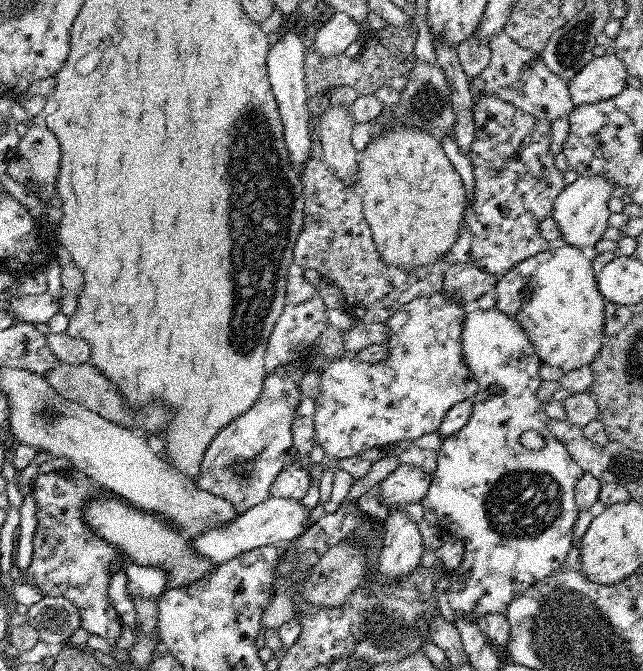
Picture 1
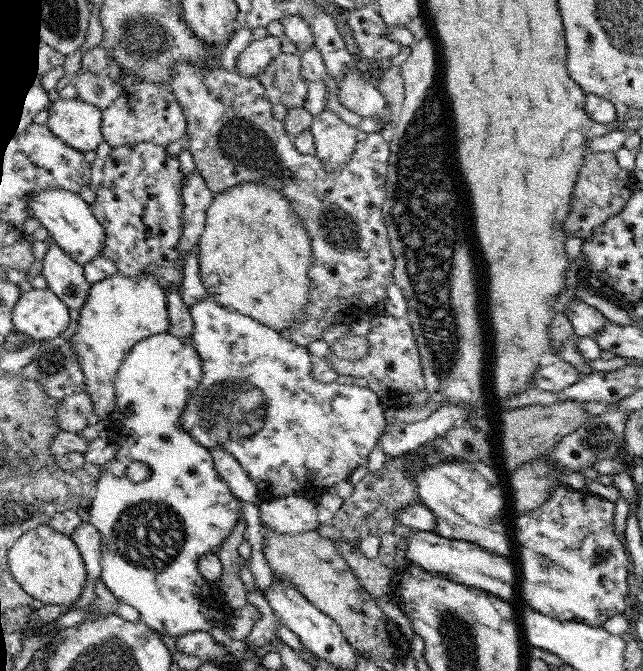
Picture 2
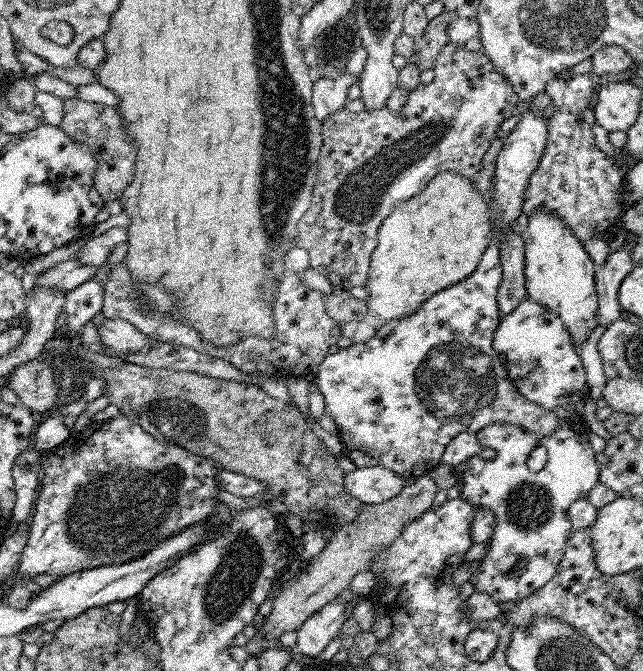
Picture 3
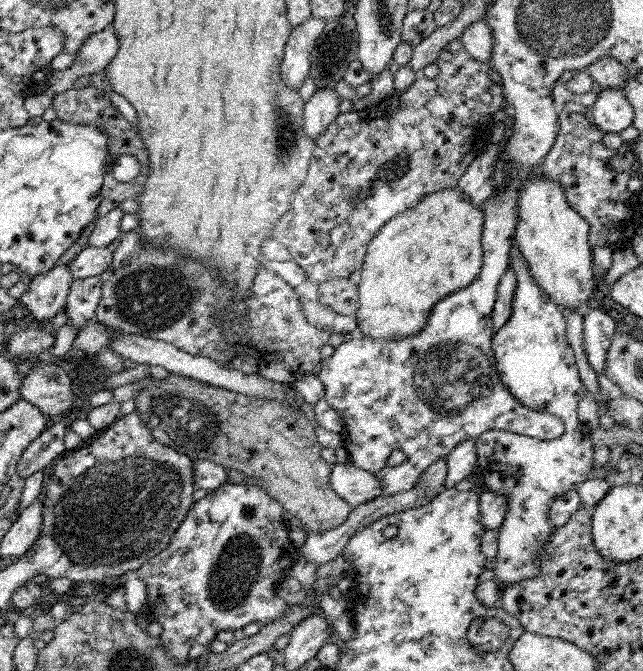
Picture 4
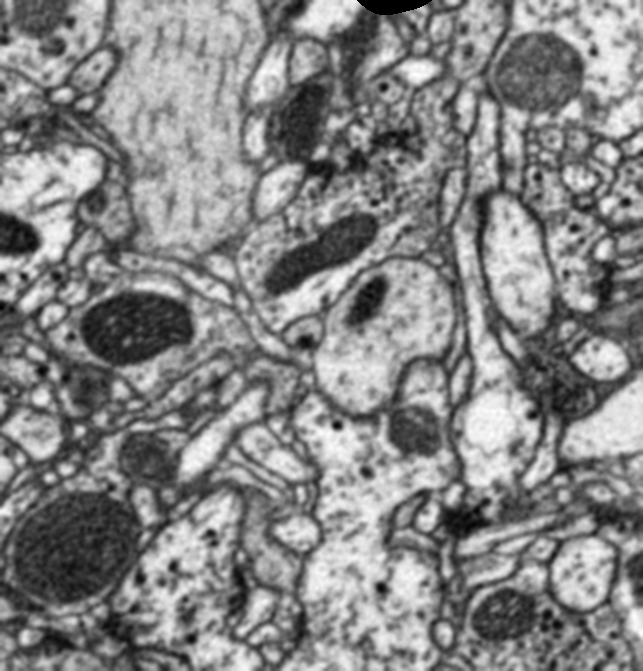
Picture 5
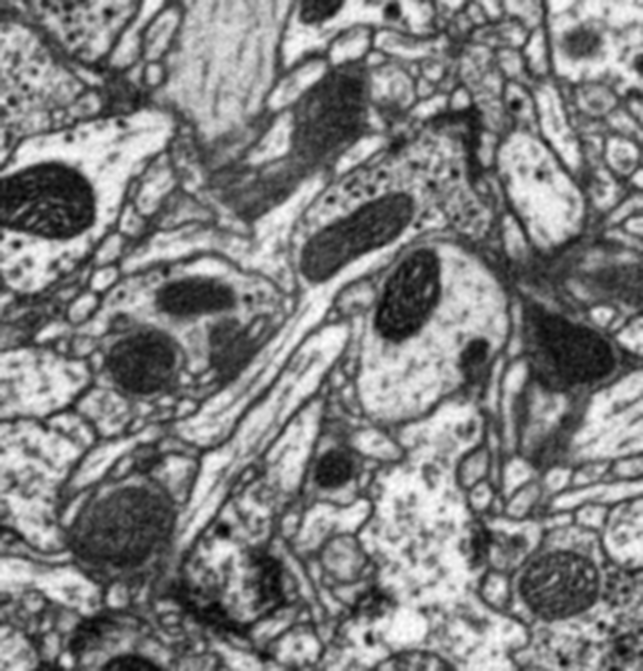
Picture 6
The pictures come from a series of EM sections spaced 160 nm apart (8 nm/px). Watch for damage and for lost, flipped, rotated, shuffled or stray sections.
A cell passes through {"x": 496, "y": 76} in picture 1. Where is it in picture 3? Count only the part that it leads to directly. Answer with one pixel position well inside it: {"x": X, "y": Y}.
{"x": 569, "y": 92}

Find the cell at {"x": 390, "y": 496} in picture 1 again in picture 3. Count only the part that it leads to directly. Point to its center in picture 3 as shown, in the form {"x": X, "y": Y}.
{"x": 372, "y": 485}

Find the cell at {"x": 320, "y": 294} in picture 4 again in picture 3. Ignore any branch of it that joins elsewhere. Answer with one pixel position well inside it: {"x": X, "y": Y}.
{"x": 340, "y": 306}

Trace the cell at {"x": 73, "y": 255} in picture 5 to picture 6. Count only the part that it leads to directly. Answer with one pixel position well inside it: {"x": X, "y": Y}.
{"x": 158, "y": 180}

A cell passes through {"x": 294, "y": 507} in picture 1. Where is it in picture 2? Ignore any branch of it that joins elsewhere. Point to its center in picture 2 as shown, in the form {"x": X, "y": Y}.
{"x": 594, "y": 652}

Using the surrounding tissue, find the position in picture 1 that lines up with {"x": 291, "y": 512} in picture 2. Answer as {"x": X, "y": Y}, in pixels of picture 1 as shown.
{"x": 385, "y": 482}

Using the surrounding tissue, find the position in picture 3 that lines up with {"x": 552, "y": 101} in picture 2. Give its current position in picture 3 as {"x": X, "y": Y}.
{"x": 128, "y": 53}

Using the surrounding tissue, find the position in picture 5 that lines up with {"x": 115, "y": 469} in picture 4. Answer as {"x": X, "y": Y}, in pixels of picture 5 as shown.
{"x": 73, "y": 504}

